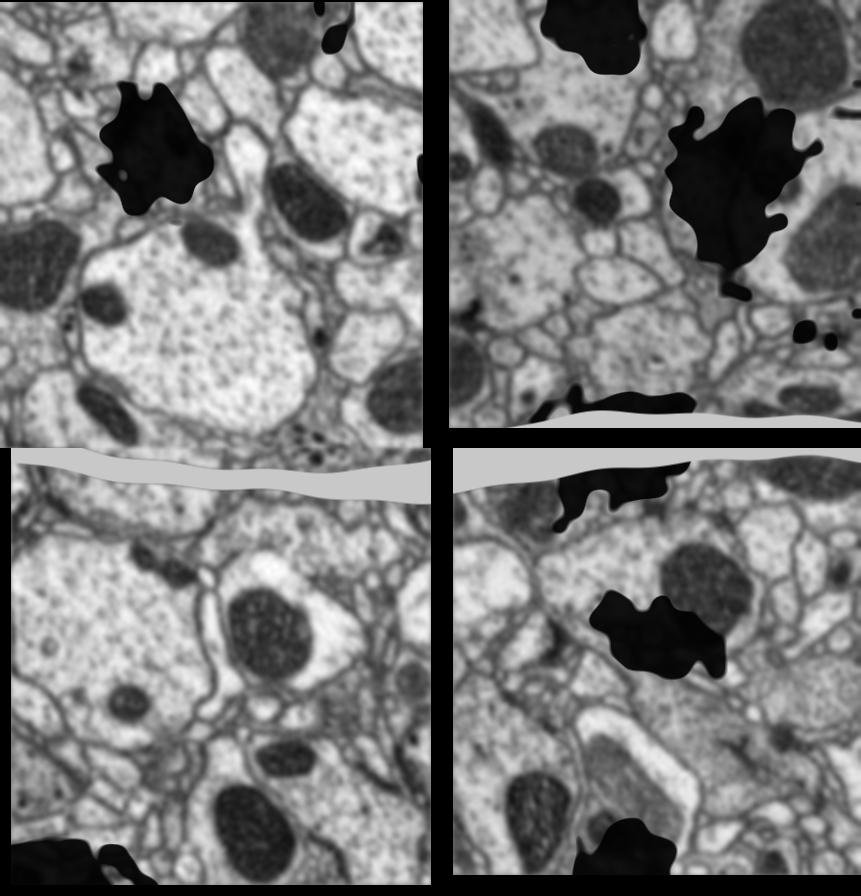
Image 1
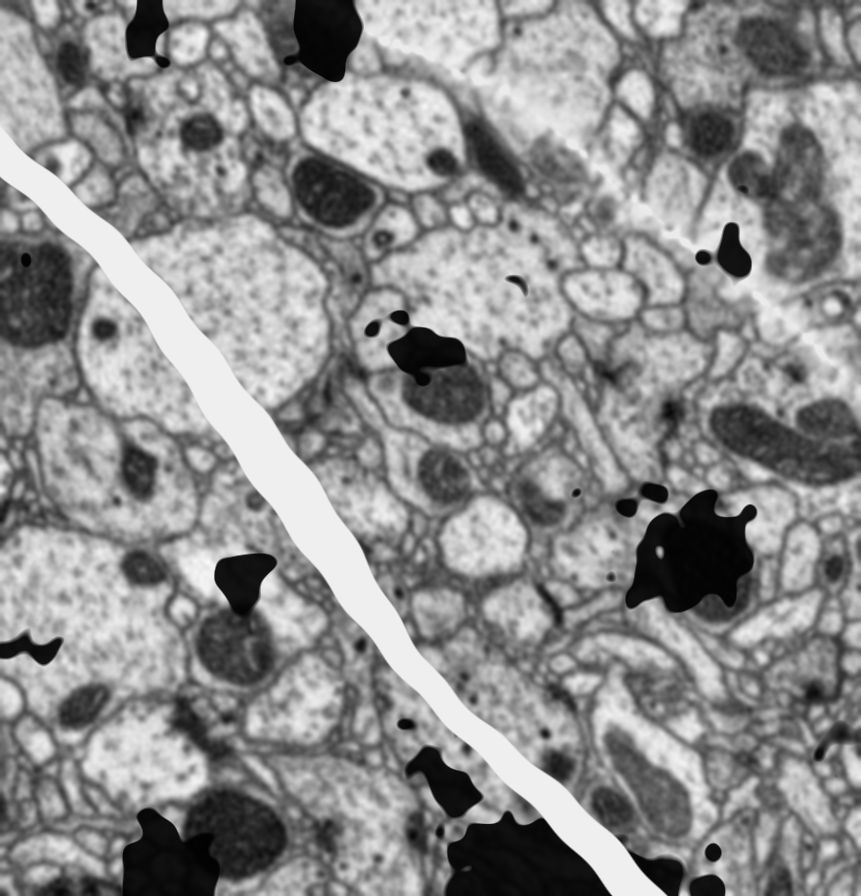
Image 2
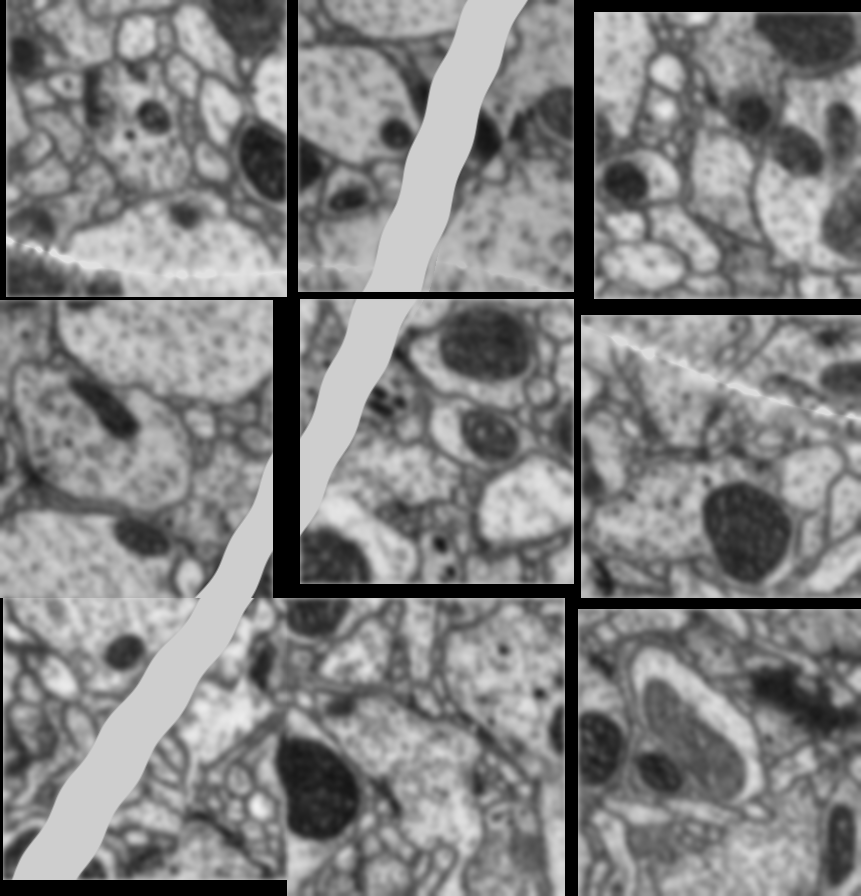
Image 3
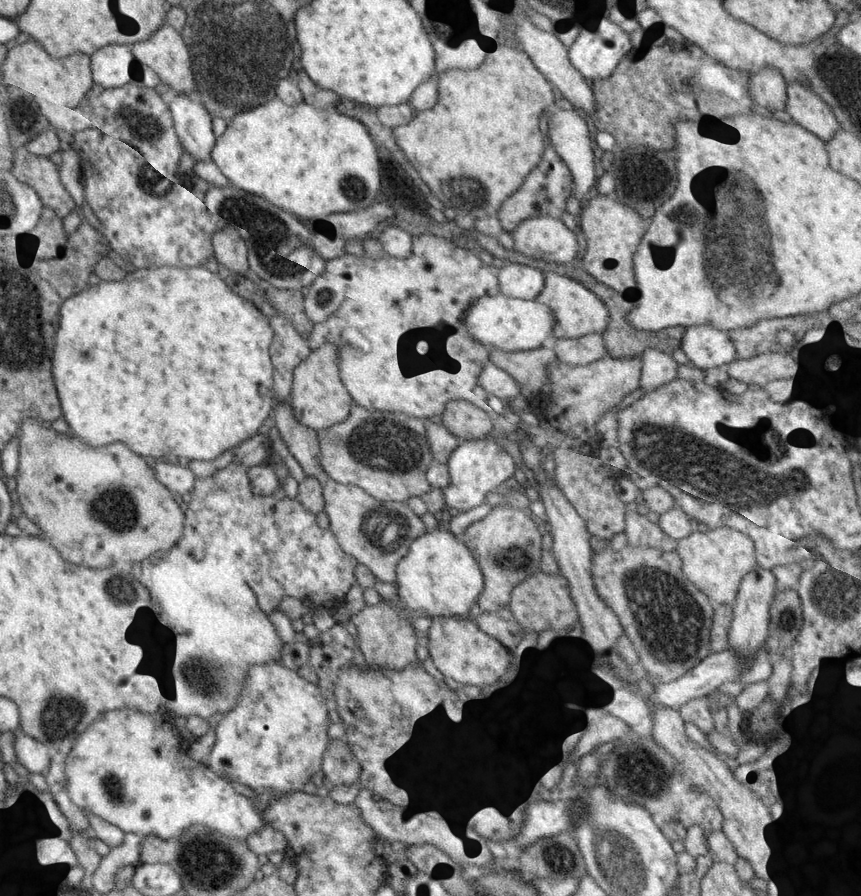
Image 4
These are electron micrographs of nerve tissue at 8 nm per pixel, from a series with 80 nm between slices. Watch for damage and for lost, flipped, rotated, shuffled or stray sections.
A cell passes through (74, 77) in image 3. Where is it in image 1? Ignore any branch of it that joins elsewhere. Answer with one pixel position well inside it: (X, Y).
(79, 103)

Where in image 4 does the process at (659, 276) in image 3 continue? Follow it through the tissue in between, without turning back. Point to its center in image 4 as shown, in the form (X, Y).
(503, 324)

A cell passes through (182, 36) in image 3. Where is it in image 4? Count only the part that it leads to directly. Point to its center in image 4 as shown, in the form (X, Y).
(165, 53)

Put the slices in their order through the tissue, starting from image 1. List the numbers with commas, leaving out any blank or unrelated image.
1, 3, 2, 4

